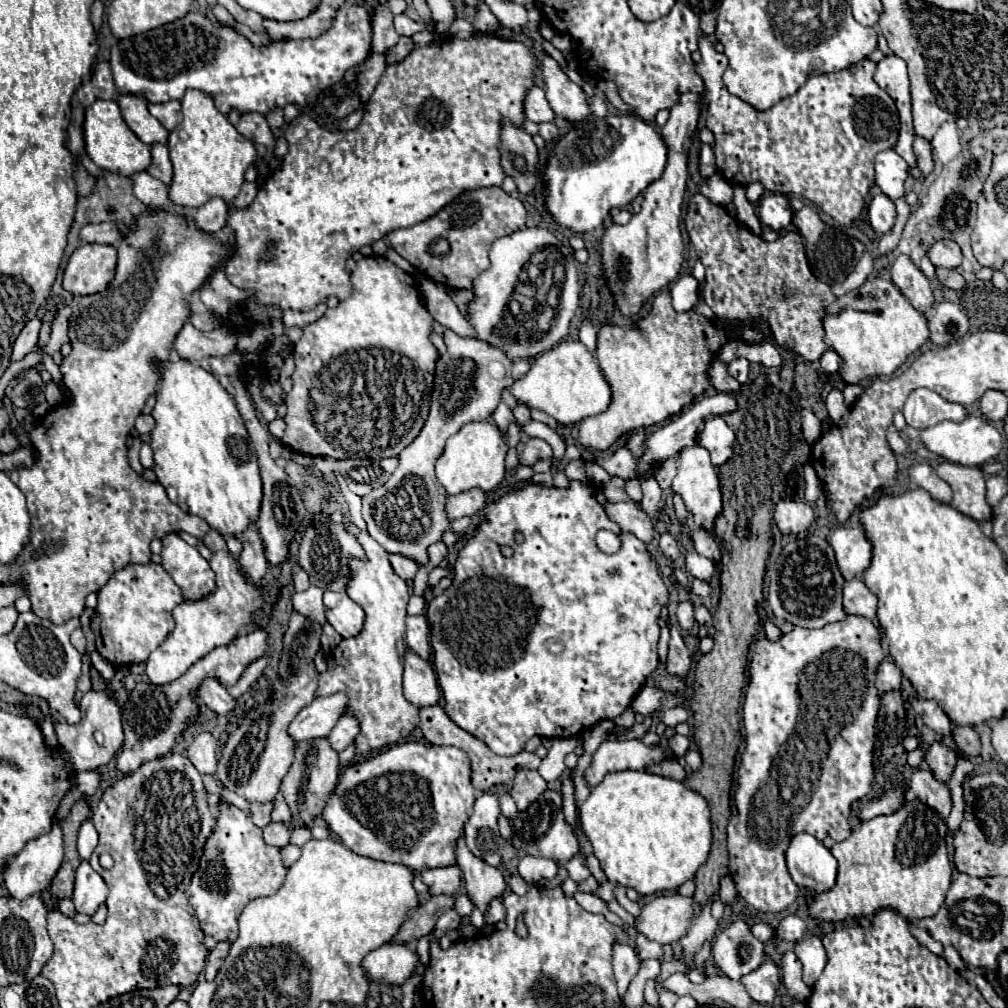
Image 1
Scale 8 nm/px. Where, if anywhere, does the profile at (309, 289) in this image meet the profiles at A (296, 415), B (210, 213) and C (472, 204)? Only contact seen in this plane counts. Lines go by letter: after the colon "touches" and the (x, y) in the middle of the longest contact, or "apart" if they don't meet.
A: touches (351, 288)
B: touches (228, 215)
C: touches (441, 208)

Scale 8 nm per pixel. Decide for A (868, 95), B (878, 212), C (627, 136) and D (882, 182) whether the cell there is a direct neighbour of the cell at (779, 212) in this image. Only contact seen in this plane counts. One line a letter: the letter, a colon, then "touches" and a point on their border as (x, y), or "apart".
A: touches (782, 194)
B: apart
C: apart
D: apart

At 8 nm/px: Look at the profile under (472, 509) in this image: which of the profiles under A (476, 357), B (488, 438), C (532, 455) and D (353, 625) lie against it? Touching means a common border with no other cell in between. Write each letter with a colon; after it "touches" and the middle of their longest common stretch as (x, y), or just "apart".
A: touches (444, 511)
B: touches (468, 490)
C: apart
D: apart

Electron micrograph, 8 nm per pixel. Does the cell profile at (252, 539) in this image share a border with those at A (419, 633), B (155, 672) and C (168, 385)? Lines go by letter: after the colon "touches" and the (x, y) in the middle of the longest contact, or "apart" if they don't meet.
A: apart
B: touches (245, 574)
C: touches (246, 528)

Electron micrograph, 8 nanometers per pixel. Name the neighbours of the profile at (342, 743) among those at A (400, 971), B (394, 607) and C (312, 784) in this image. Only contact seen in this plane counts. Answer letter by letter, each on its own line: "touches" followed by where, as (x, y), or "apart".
A: apart
B: touches (356, 722)
C: touches (331, 746)

